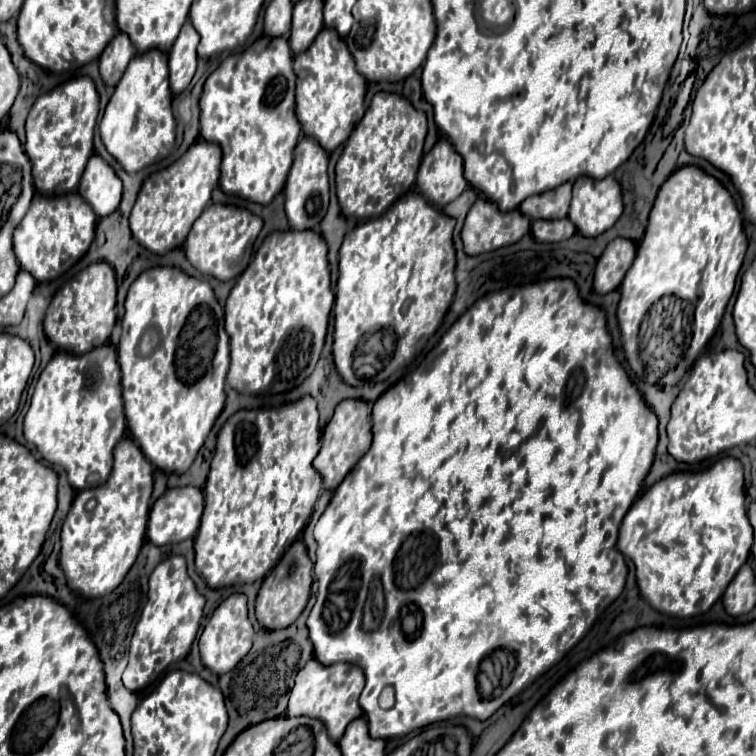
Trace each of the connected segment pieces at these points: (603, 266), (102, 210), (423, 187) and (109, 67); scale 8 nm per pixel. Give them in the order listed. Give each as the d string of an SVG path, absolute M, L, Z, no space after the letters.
M614 238L614 242L608 242L608 246L604 248L602 256L596 262L594 290L598 294L606 294L618 288L634 256L636 242L630 242L628 238Z
M94 154L88 160L82 180L78 184L78 194L86 198L98 218L104 218L112 214L120 204L122 180L116 176L114 168L104 158Z
M440 138L434 148L424 154L416 186L420 194L440 210L468 188L462 172L462 156L450 146L448 138Z
M118 32L98 58L100 76L106 82L106 86L118 84L118 80L122 78L122 74L134 54L136 54L136 50L134 50L134 44L130 42L130 38L126 38L126 34Z

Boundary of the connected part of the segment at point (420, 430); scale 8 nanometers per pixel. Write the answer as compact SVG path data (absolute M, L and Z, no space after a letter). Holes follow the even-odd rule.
M554 278L554 282L516 286L514 290L500 290L476 300L426 354L424 362L410 372L408 380L398 380L392 388L388 388L374 402L372 410L374 444L334 490L328 508L314 526L314 538L318 542L314 564L318 594L306 622L314 644L314 656L326 666L334 662L348 662L362 668L366 682L359 704L374 738L402 736L458 714L486 720L504 702L522 692L534 682L534 678L556 664L590 630L598 614L624 590L628 568L624 556L616 552L618 526L640 494L642 482L652 466L654 448L658 442L658 418L642 400L628 372L614 356L604 310L584 302L572 278ZM374 574L380 574L384 580L386 614L378 630L364 632L360 626L362 606ZM486 658L492 660L492 678L488 678L490 694L478 684L480 664ZM384 686L396 688L396 706L390 710L382 710L378 706L378 696Z

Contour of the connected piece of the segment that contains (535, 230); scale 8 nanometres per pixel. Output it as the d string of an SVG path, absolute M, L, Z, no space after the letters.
M568 218L532 222L532 234L538 242L560 242L570 238L574 232L576 232L576 226Z

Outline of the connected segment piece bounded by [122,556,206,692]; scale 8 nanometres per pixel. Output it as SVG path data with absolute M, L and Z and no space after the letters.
M170 556L154 568L150 574L148 602L134 628L128 666L122 676L122 682L128 690L142 690L146 684L154 682L168 668L168 664L184 658L190 652L190 646L200 628L204 602L204 596L196 590L192 578L186 574L184 556Z

